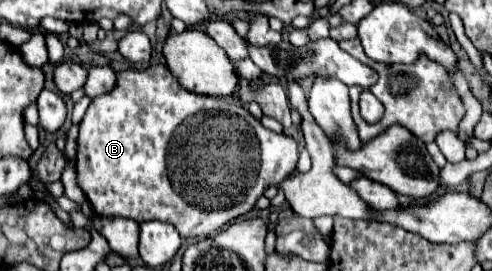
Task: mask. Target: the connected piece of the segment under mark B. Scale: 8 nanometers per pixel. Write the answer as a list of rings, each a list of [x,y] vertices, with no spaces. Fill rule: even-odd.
[[[164,64],[146,70],[122,70],[116,86],[94,98],[80,122],[78,186],[96,216],[124,216],[136,222],[170,222],[182,238],[214,234],[220,226],[250,212],[268,186],[280,186],[298,168],[298,142],[260,124],[230,98],[210,98],[186,92]]]

